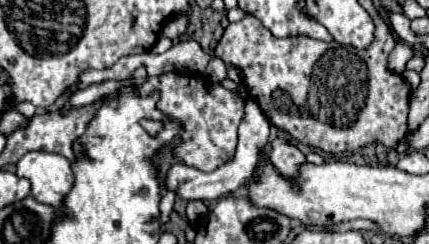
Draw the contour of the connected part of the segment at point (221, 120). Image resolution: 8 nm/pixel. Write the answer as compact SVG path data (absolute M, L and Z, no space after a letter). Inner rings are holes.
M175 72L147 78L143 86L139 86L141 94L151 90L161 92L159 110L163 110L169 118L175 118L183 128L183 142L175 146L175 154L183 160L183 164L201 172L211 172L233 158L237 146L237 126L243 120L243 100L237 94L225 90L221 84L215 84L205 76Z

